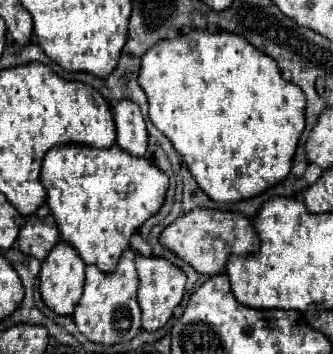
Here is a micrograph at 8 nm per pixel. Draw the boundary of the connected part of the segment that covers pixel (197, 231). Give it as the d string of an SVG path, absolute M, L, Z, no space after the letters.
M194 208L190 212L184 212L162 230L158 240L200 274L224 272L230 254L254 254L254 250L260 246L250 218L240 212L212 208Z

